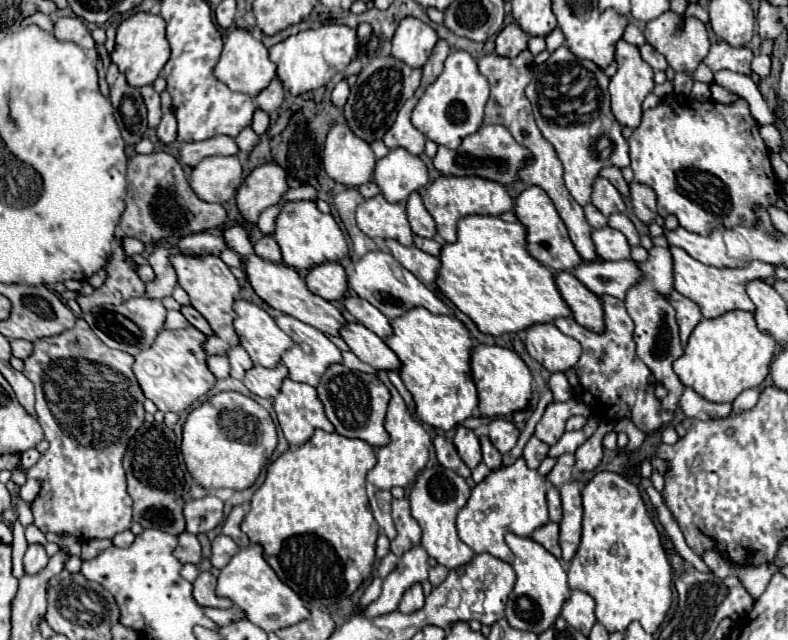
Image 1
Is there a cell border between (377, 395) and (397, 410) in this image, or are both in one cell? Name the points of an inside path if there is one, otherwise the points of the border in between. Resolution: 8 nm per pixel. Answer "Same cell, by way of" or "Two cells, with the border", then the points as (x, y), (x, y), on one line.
Two cells, with the border (376, 450), (386, 446), (389, 442), (385, 419), (388, 404), (391, 400), (389, 388), (383, 384), (378, 375)

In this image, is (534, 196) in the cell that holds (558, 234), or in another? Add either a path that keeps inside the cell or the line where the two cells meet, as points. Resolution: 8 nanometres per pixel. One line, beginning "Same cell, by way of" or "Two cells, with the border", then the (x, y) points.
Same cell, by way of (533, 201)

